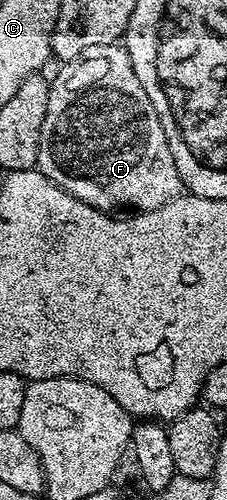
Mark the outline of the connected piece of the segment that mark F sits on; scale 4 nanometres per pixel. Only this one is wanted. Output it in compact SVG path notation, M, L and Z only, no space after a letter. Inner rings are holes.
M119 42L110 45L93 45L91 49L82 49L78 57L67 60L64 67L56 76L50 79L50 105L46 105L46 121L42 121L42 137L38 145L38 161L36 167L54 185L58 185L66 193L78 197L91 207L97 207L99 211L115 212L115 207L129 207L132 213L153 211L170 201L174 201L185 190L183 181L180 180L178 165L174 165L174 153L170 153L170 145L166 141L166 129L162 129L162 121L158 121L158 113L154 113L154 105L150 105L150 97L146 97L146 89L142 89L142 81L138 81L138 73L134 73L134 65L130 61L128 52Z

